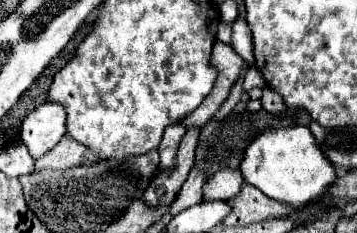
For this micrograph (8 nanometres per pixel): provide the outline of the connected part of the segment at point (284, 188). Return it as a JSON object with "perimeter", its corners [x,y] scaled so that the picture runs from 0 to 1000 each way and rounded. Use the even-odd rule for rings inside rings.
{"perimeter":[[[745,545],[689,631],[672,734],[689,785],[723,803],[739,837],[812,871],[824,897],[852,897],[908,845],[924,785],[936,785],[936,708],[902,665],[863,545]]]}

